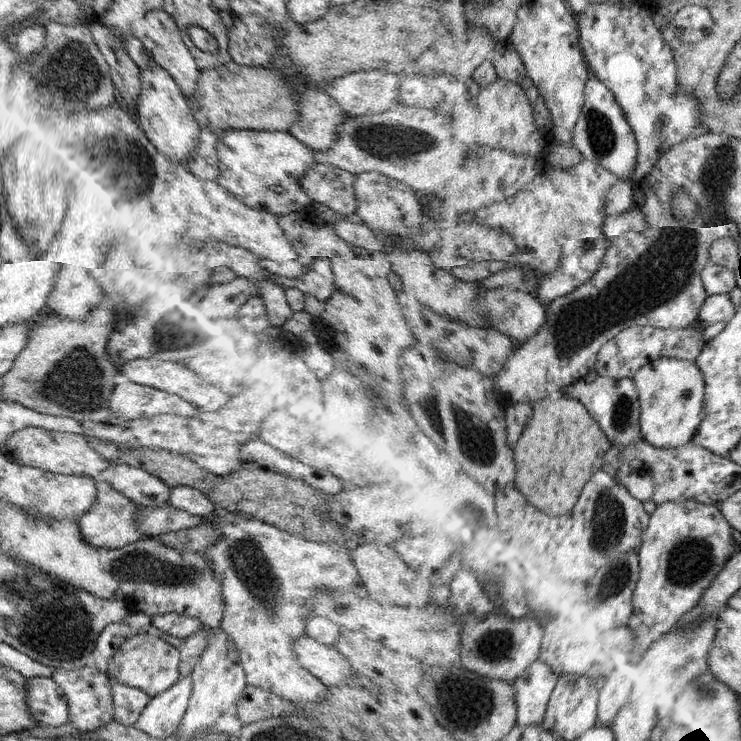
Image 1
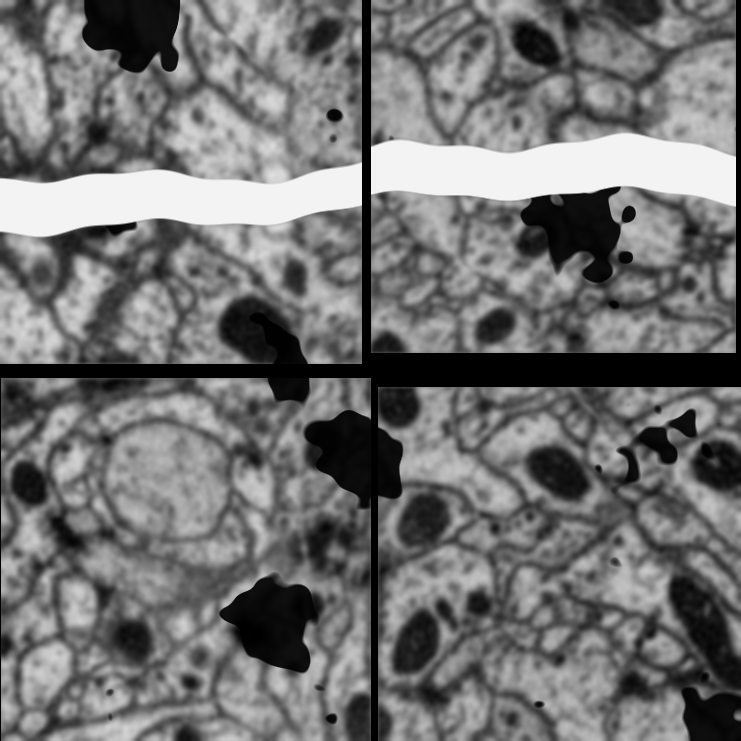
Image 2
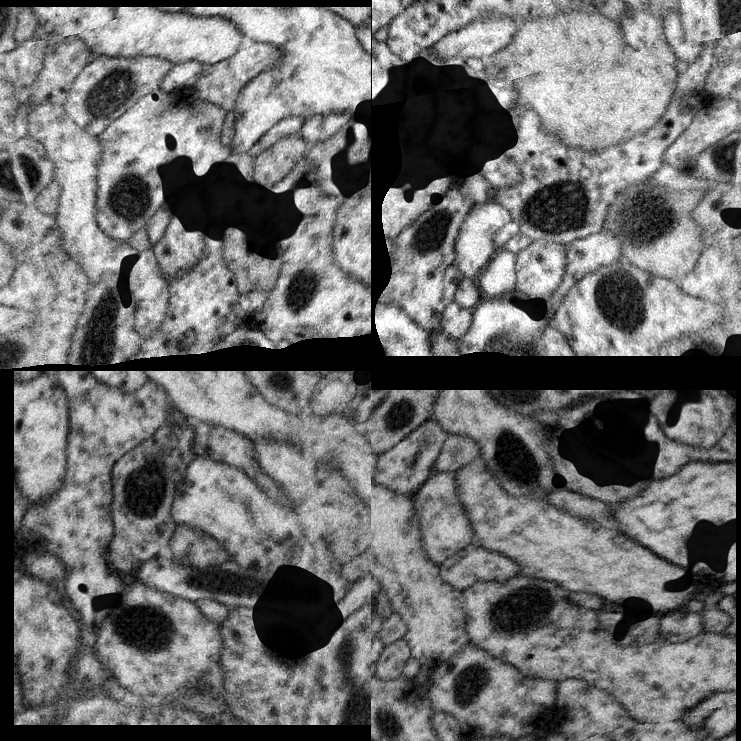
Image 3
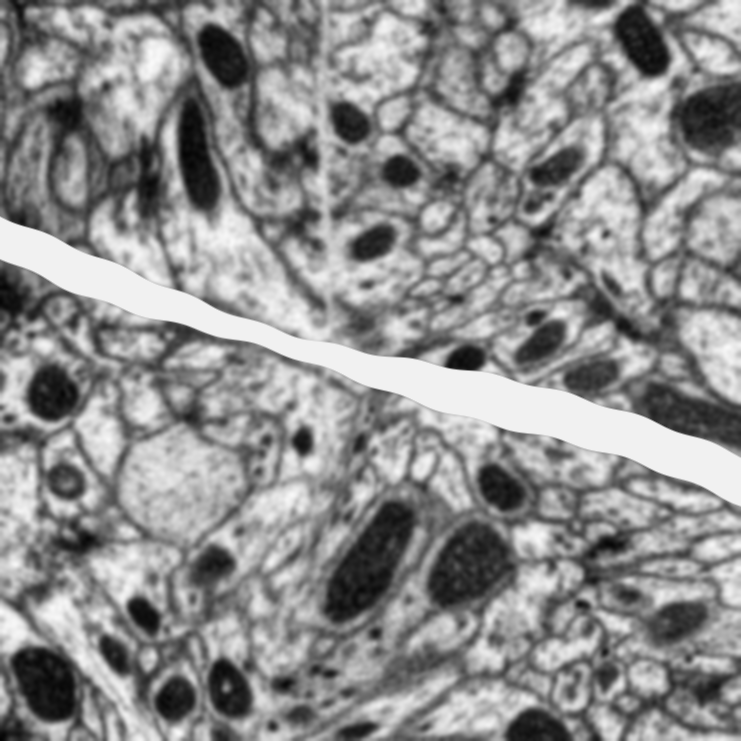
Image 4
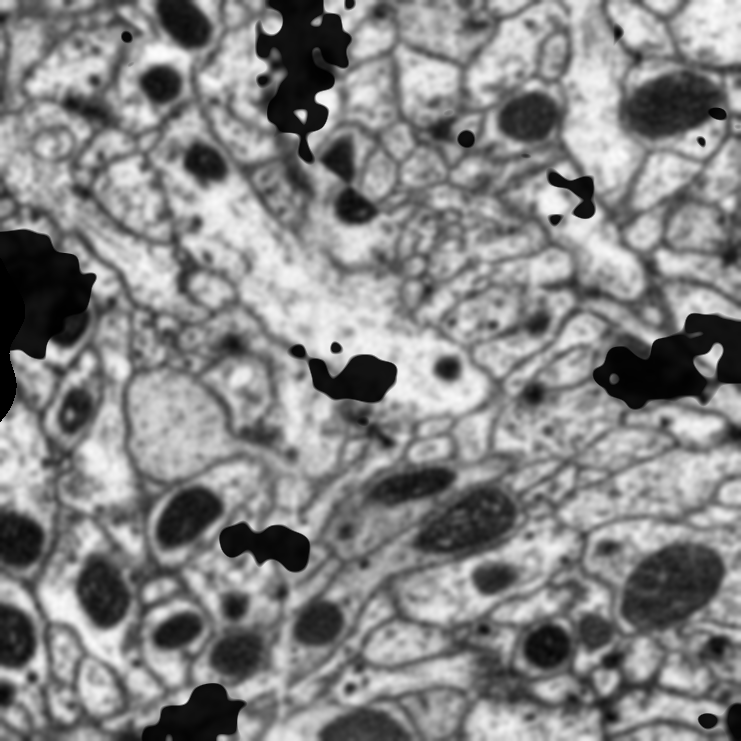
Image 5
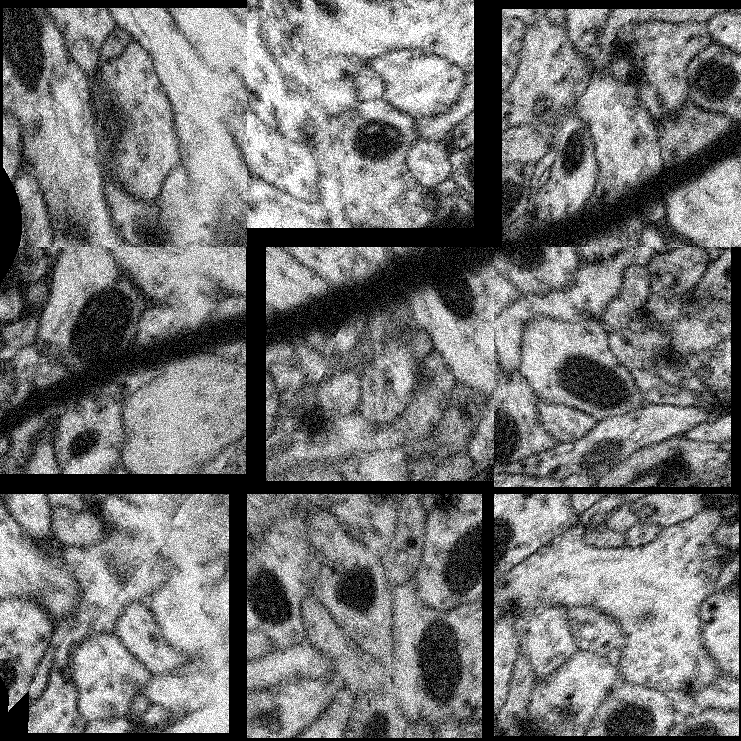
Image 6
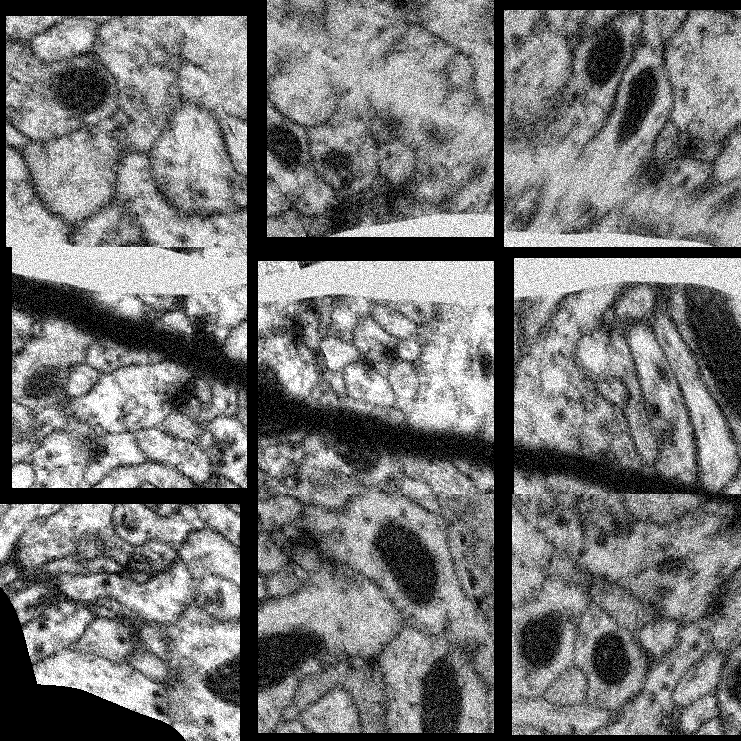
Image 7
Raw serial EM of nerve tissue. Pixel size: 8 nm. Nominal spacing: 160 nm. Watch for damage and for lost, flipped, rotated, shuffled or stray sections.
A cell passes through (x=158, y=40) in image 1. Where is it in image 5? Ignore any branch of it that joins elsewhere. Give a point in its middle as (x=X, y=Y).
(x=514, y=56)

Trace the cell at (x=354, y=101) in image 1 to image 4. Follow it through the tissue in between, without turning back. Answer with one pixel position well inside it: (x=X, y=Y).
(x=392, y=116)

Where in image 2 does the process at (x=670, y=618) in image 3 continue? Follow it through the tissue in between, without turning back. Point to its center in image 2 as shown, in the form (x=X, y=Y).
(x=632, y=288)

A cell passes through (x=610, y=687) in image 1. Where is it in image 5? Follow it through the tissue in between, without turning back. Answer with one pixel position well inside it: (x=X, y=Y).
(x=63, y=706)

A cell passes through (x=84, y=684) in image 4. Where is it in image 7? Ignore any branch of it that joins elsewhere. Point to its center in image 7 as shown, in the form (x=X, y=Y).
(x=688, y=720)

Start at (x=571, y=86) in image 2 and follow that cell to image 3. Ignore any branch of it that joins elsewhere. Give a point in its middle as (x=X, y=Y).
(x=475, y=563)

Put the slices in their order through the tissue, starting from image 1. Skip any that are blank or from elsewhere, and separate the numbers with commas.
1, 5, 4, 7, 6, 2, 3

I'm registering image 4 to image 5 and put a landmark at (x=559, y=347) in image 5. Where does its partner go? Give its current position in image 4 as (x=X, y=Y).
(x=570, y=358)

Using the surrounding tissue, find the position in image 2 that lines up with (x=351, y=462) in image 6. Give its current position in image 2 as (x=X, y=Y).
(x=271, y=556)

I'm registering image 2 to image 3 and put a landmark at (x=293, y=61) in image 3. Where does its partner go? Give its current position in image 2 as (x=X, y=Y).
(x=571, y=541)

